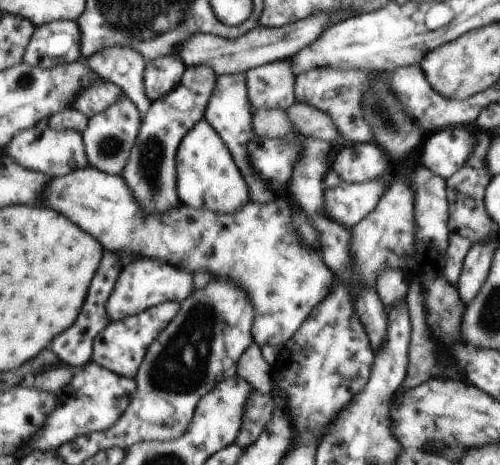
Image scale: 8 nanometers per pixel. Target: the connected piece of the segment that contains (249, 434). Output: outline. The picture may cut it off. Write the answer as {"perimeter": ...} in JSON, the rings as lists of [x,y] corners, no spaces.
{"perimeter":[[[253,389],[251,400],[247,403],[243,427],[240,429],[239,438],[234,441],[241,449],[245,449],[255,443],[255,440],[261,435],[267,421],[271,419],[273,411],[273,399],[271,395],[265,395]]]}

